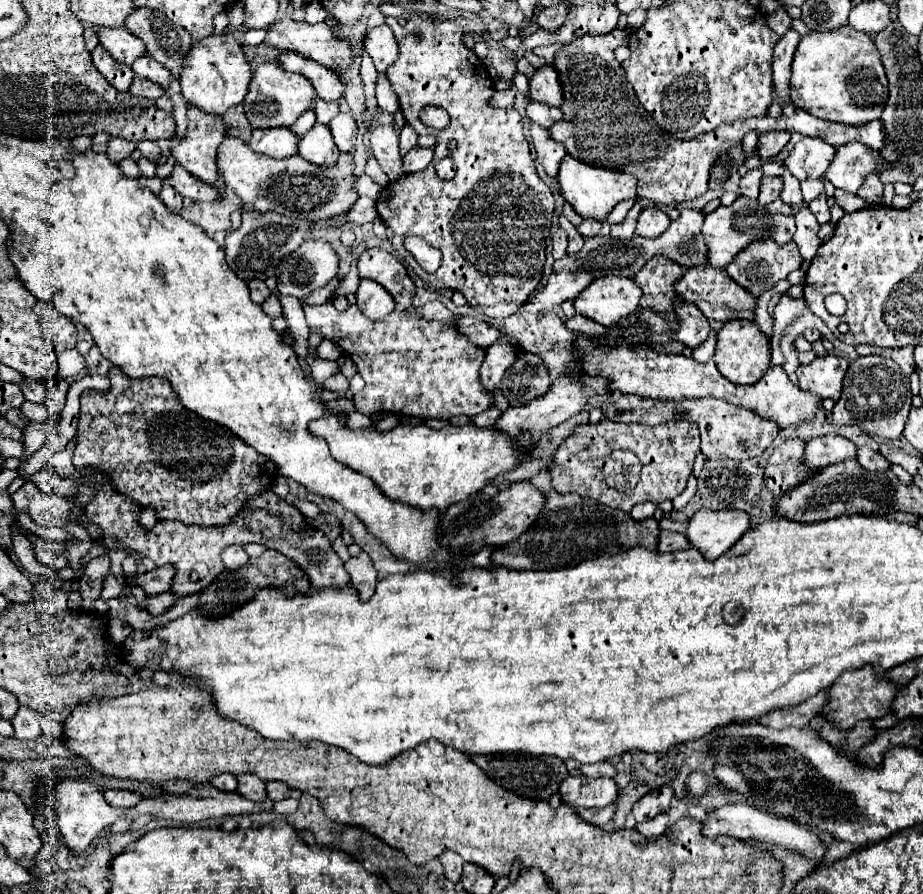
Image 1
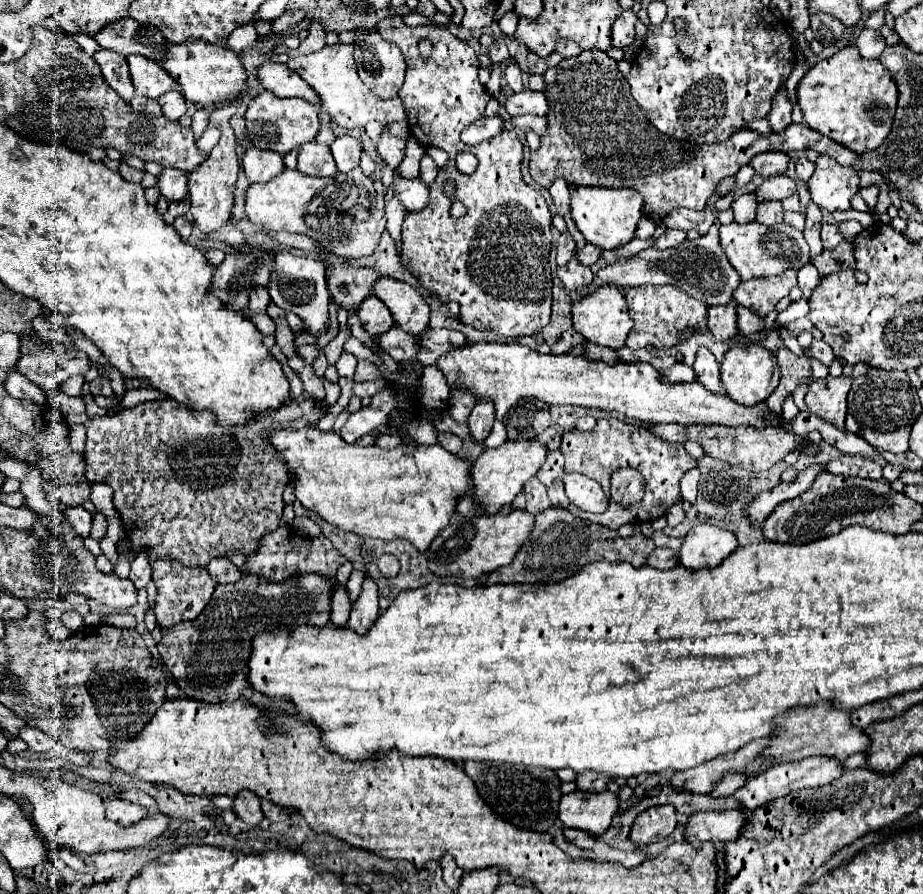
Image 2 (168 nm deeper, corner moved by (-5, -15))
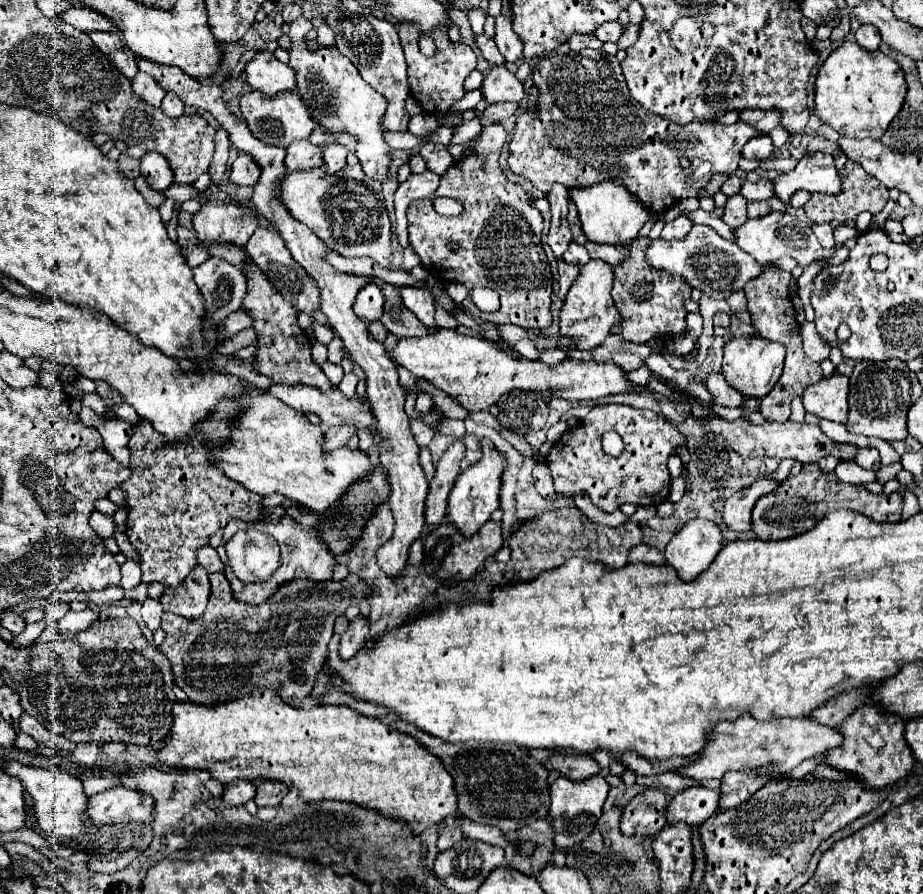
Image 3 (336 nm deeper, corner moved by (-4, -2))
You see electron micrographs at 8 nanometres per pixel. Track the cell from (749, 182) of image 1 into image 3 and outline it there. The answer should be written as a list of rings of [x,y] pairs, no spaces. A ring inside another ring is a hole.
[[[740,192],[734,194],[734,196],[730,196],[728,202],[726,202],[726,206],[724,206],[724,216],[722,216],[722,220],[724,220],[730,228],[742,226],[742,224],[746,222],[746,218],[748,218],[746,204],[748,204],[748,200],[746,200]]]

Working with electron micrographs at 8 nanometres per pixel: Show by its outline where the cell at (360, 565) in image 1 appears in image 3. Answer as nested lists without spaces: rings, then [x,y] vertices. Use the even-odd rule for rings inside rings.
[[[358,614],[358,616],[350,622],[348,630],[342,634],[342,642],[340,642],[340,658],[344,658],[344,660],[352,658],[352,656],[358,652],[360,644],[366,640],[368,630],[370,630],[370,628],[368,628],[368,618],[362,616],[362,614]]]

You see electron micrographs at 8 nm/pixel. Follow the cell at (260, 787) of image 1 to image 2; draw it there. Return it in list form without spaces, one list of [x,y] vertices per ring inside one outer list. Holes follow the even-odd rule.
[[[239,791],[235,795],[235,803],[231,809],[241,821],[249,823],[249,825],[257,825],[263,815],[261,815],[261,799],[257,799],[251,791]]]

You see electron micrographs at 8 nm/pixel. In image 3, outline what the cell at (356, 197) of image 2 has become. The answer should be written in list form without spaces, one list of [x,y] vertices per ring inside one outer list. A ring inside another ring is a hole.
[[[324,166],[316,170],[286,172],[278,186],[280,202],[292,218],[306,224],[320,240],[342,256],[370,256],[382,268],[390,264],[390,218],[382,200],[380,182],[362,174],[362,178],[338,178]]]

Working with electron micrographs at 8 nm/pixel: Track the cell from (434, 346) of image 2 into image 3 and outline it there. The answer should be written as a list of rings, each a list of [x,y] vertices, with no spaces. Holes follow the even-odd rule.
[[[376,280],[376,284],[382,286],[384,296],[386,296],[382,324],[394,336],[398,336],[398,338],[416,338],[416,336],[424,336],[424,334],[432,332],[432,330],[424,328],[424,324],[402,304],[402,298],[400,298],[396,286],[384,284],[382,280]]]

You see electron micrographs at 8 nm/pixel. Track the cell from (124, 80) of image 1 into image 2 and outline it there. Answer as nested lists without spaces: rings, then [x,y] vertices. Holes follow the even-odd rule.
[[[99,49],[93,59],[99,63],[105,81],[125,99],[131,101],[133,97],[133,81],[129,75],[129,67],[125,61],[125,55],[119,55],[115,51],[107,51],[107,49]]]

